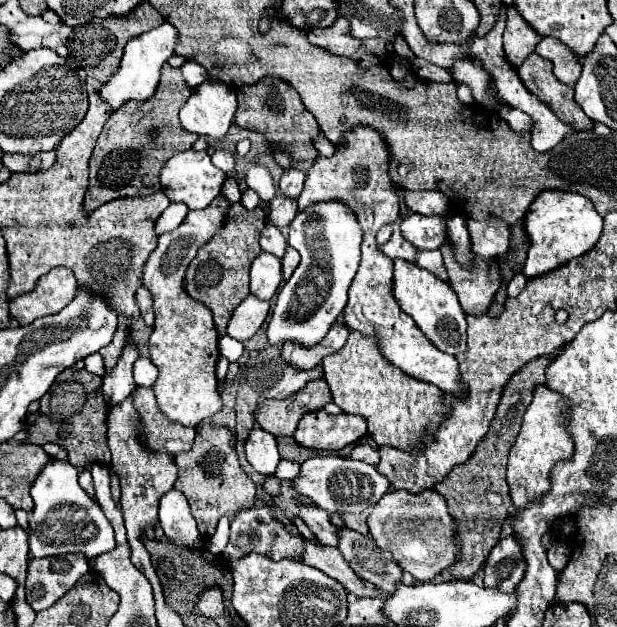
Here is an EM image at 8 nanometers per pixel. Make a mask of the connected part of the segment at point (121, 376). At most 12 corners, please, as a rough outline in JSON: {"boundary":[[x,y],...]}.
{"boundary":[[129,339],[117,367],[103,377],[107,405],[119,405],[135,389],[139,357]]}

